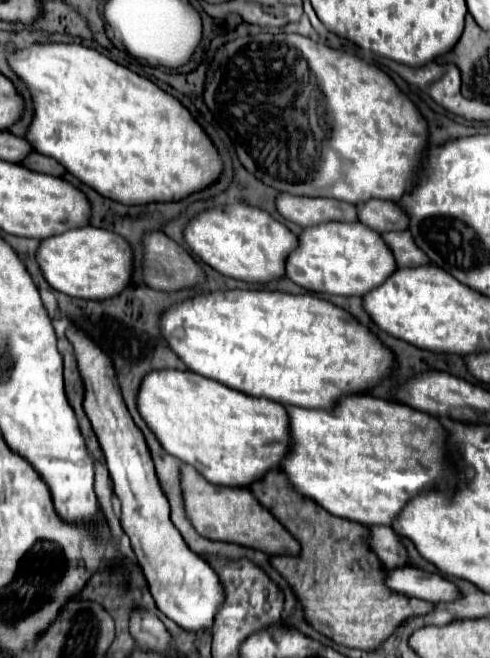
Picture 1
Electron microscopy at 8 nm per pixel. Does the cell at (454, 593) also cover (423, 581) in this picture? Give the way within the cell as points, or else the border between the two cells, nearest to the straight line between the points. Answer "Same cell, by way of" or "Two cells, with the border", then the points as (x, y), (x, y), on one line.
Same cell, by way of (441, 587)

